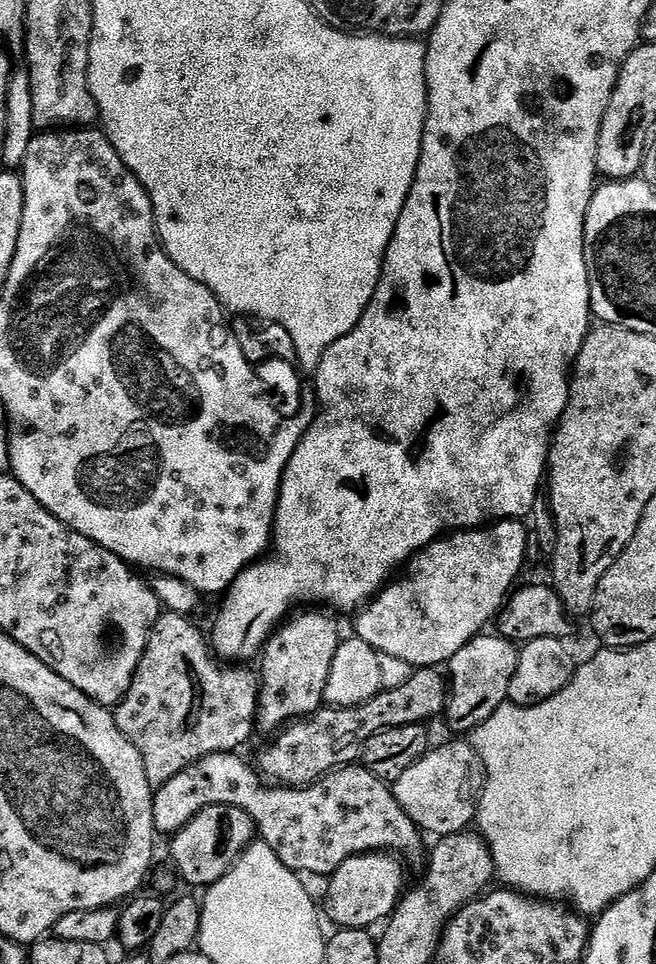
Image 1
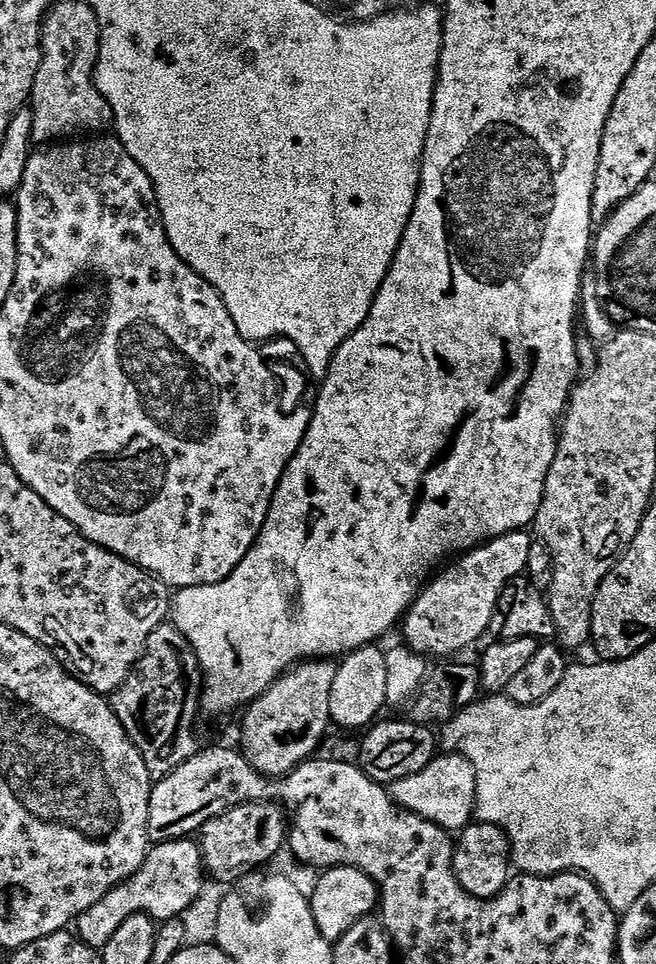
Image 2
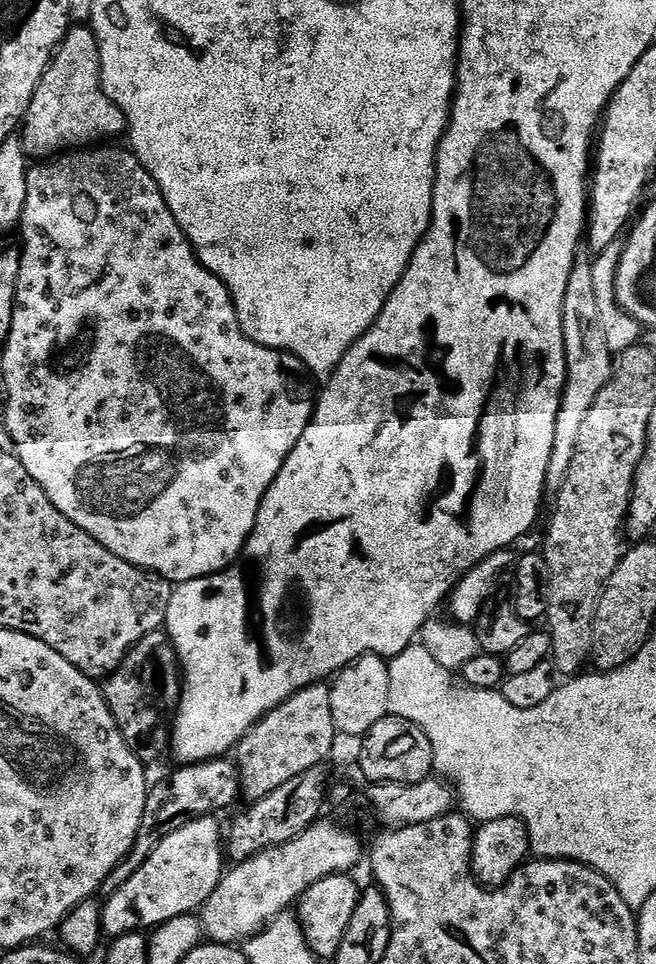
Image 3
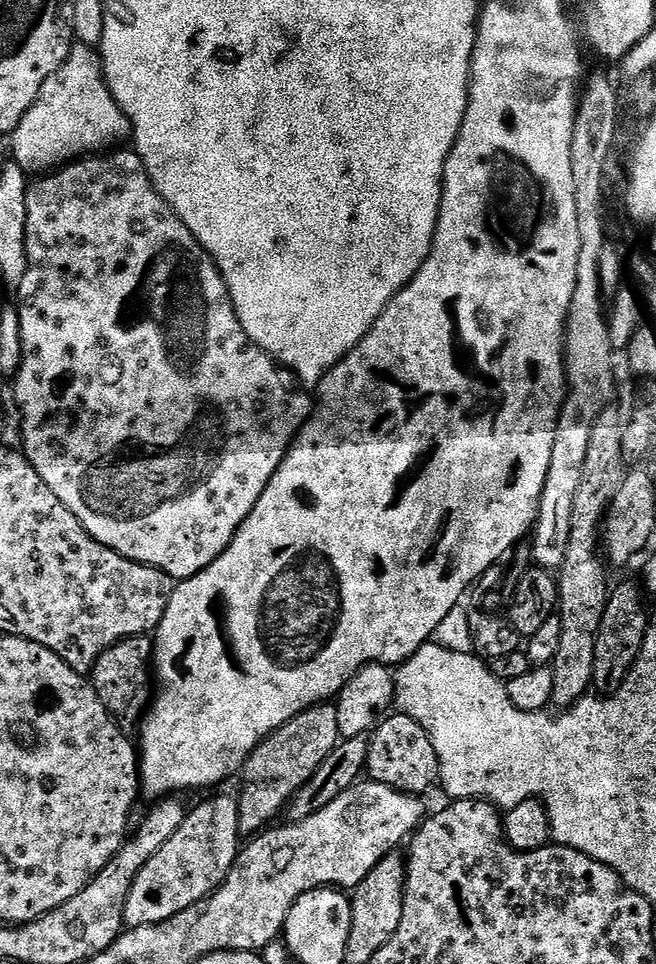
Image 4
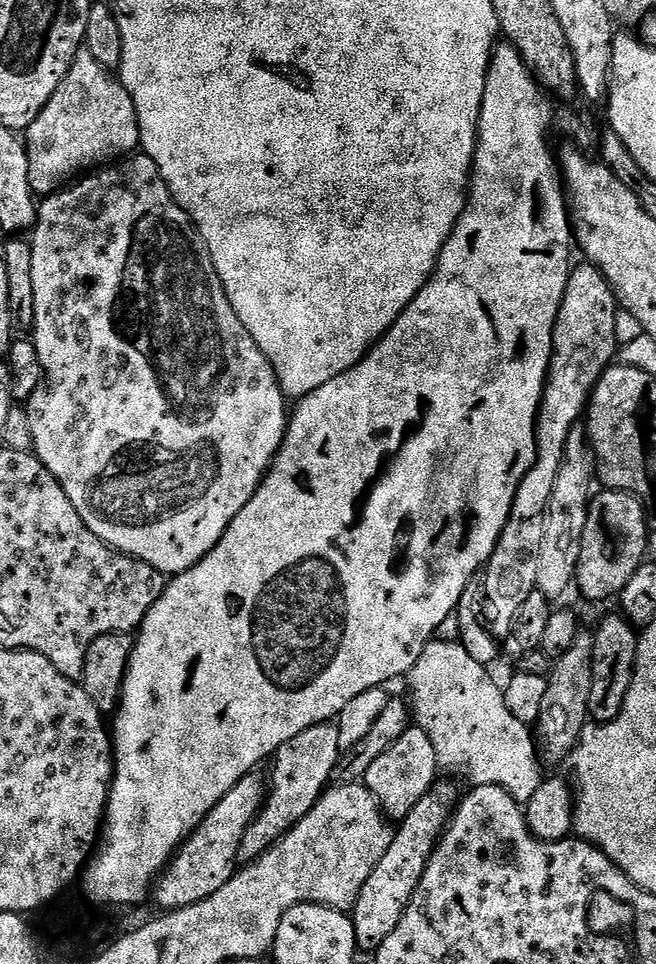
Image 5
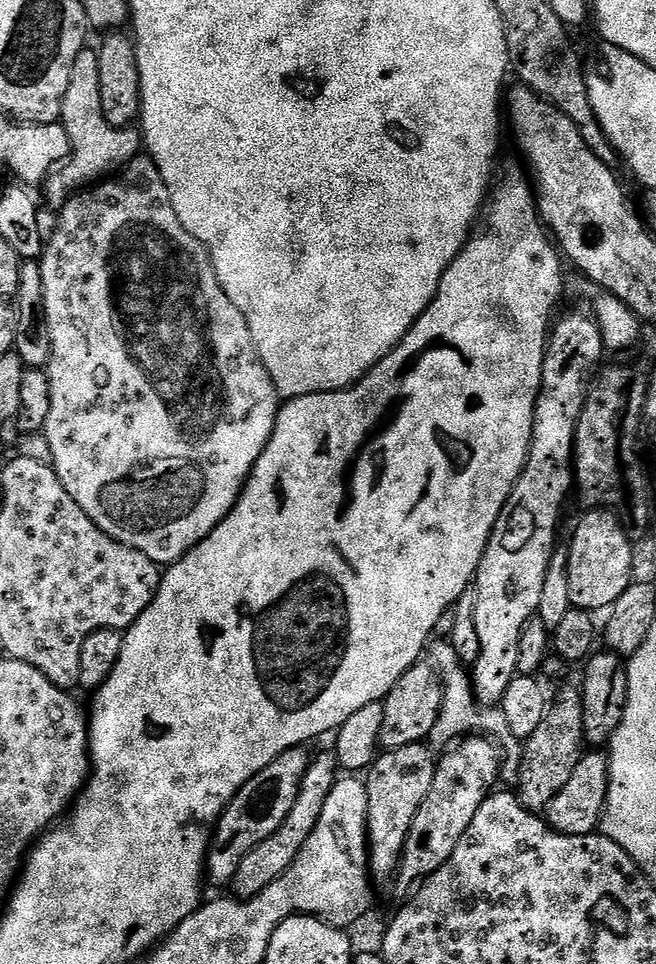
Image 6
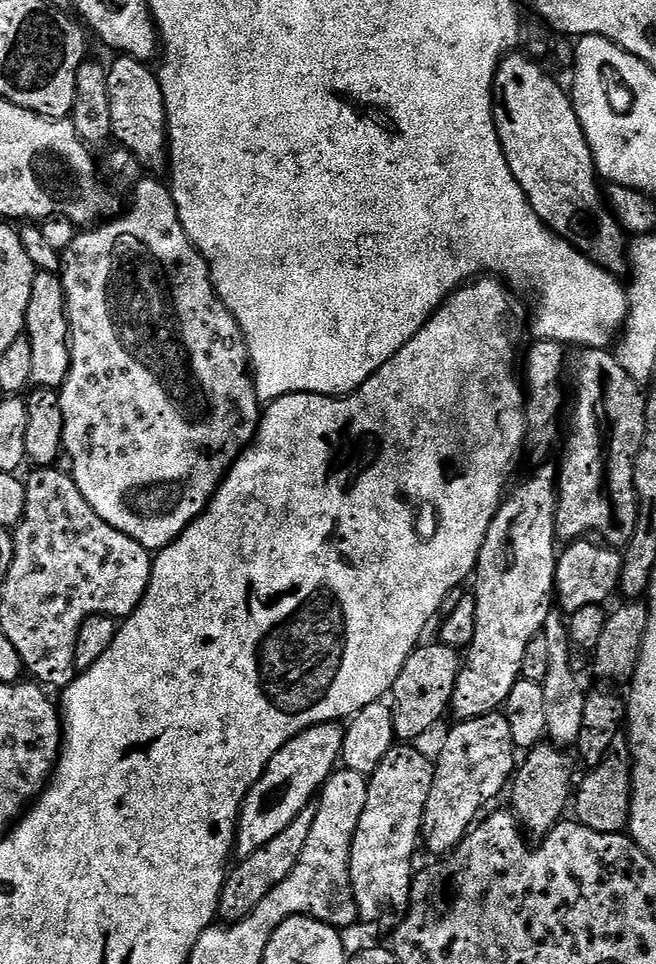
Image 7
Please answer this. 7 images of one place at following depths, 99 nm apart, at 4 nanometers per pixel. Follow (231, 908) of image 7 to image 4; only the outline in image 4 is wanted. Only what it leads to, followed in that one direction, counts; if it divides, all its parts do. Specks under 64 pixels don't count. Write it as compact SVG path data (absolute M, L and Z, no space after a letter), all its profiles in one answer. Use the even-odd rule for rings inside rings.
M335 703L316 704L286 722L277 732L267 738L250 754L244 763L244 785L238 795L238 826L240 835L252 838L265 831L276 815L283 813L292 796L312 777L314 770L326 762L326 758L342 737L338 730L338 714Z

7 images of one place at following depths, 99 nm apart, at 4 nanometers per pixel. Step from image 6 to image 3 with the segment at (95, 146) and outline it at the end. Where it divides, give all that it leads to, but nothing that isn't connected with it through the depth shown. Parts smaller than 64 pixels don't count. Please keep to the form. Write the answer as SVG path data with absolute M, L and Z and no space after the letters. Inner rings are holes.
M88 26L69 27L42 82L38 82L38 90L34 90L30 110L24 116L22 125L24 152L33 161L43 162L69 150L79 150L85 146L96 146L101 142L115 141L112 140L115 136L123 137L125 132L126 125L122 110L118 110L118 106L110 102L100 81L100 51L96 35Z

